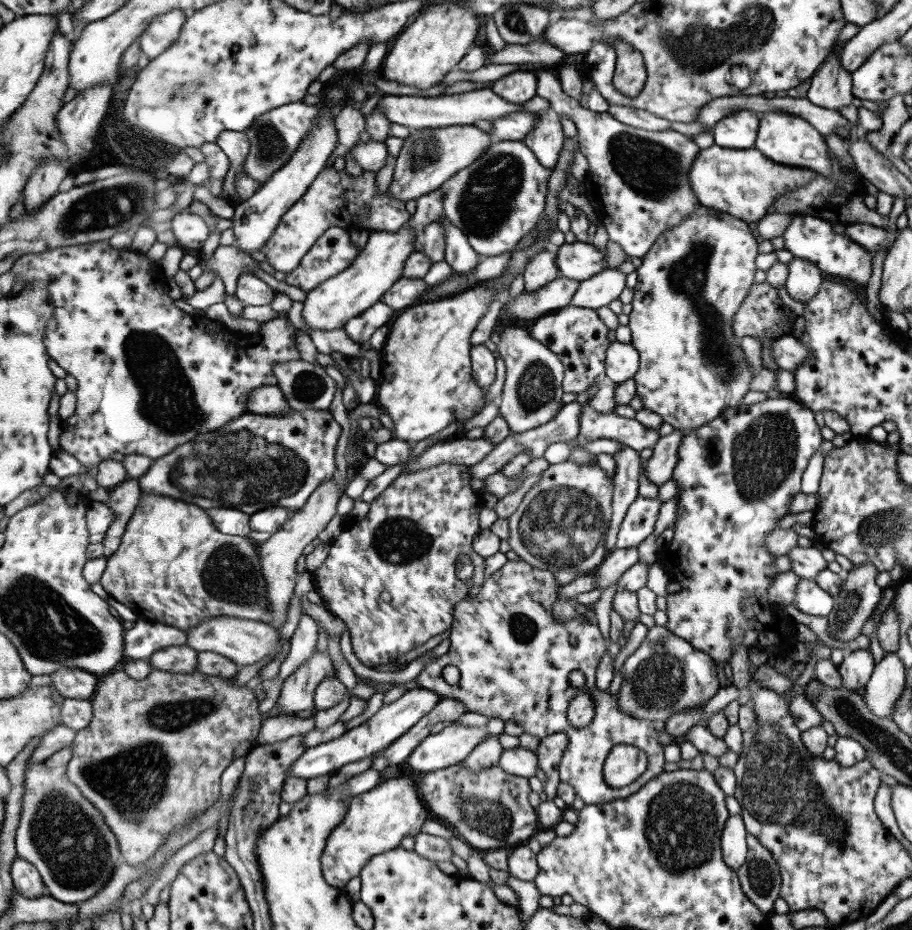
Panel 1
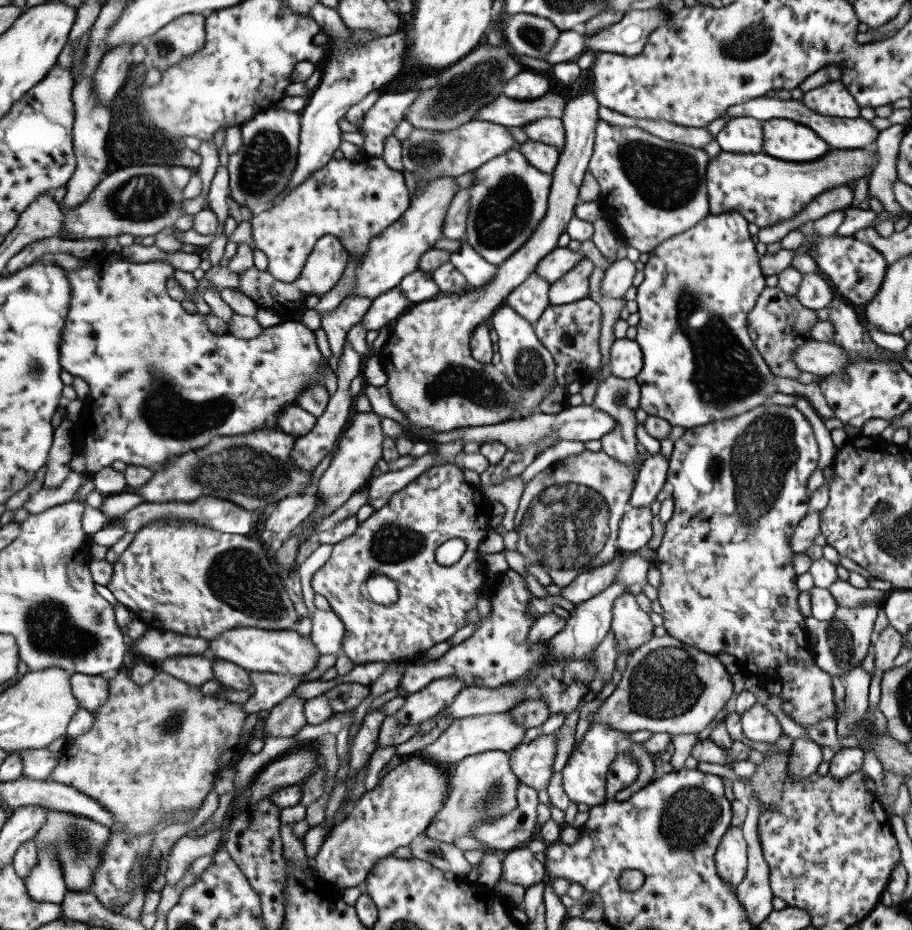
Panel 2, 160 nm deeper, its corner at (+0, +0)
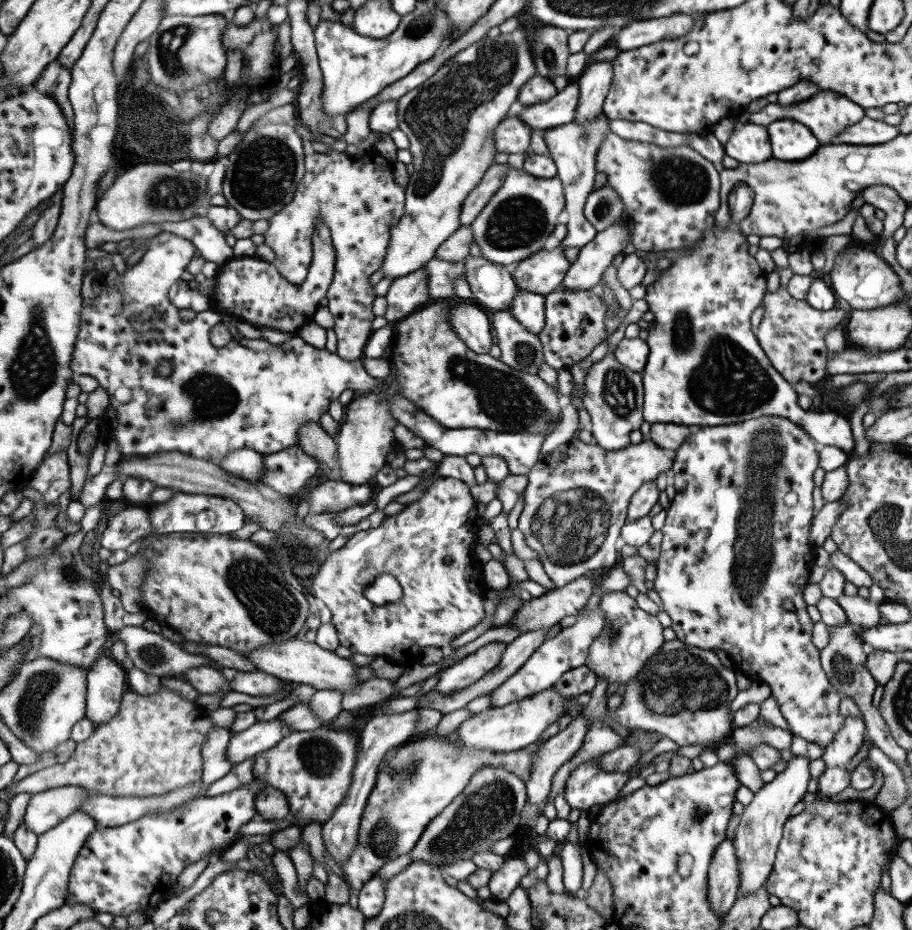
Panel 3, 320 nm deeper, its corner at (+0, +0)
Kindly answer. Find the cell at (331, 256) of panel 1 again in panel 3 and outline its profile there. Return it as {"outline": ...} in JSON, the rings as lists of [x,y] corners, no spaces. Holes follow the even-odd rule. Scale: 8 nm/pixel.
{"outline":[[[321,221],[314,230],[314,258],[305,279],[300,285],[292,283],[280,272],[275,263],[265,262],[257,257],[235,257],[217,271],[216,285],[210,297],[210,310],[236,316],[255,329],[270,328],[290,334],[304,323],[313,320],[320,307],[319,302],[328,296],[337,267],[337,252],[332,241],[330,226]]]}

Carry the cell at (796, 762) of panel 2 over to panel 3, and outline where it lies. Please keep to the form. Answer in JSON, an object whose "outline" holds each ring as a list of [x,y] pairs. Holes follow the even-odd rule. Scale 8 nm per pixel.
{"outline":[[[793,755],[786,762],[786,767],[775,778],[764,784],[754,793],[749,804],[743,807],[738,816],[739,823],[732,837],[735,858],[737,858],[738,870],[738,894],[750,894],[764,886],[764,882],[770,874],[773,861],[775,860],[776,848],[782,835],[782,826],[790,817],[791,808],[802,800],[806,793],[807,782],[809,782],[809,770],[807,764],[809,759],[800,755]]]}

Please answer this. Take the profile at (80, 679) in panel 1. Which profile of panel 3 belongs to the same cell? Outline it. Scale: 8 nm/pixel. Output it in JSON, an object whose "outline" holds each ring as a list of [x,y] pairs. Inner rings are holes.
{"outline":[[[111,657],[100,658],[88,672],[88,695],[86,717],[97,726],[109,722],[121,708],[123,695],[128,690],[128,673],[120,663]]]}

